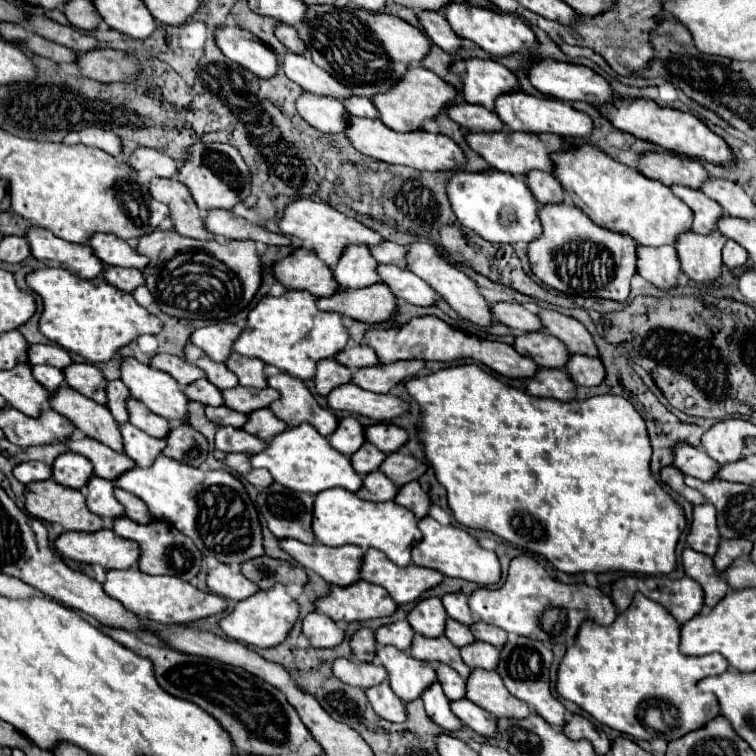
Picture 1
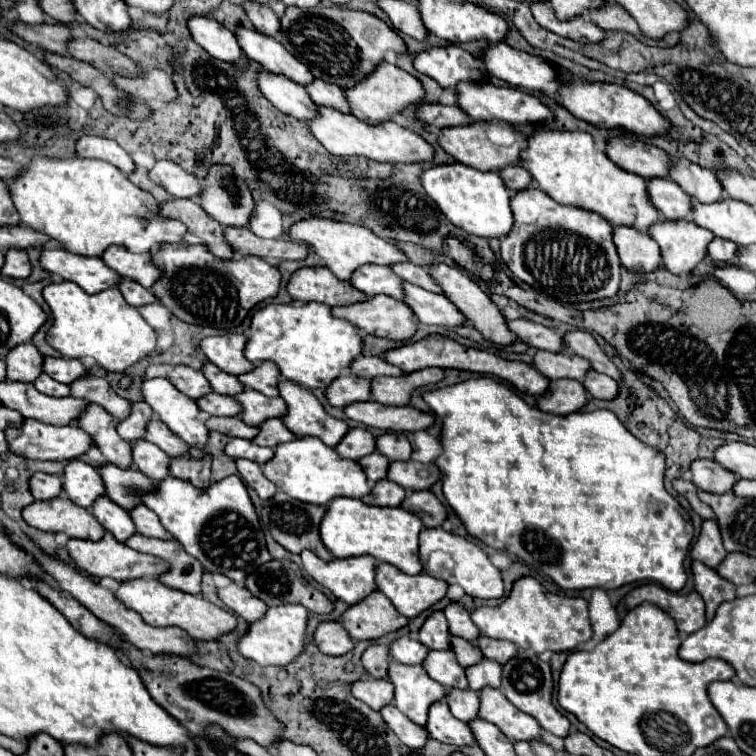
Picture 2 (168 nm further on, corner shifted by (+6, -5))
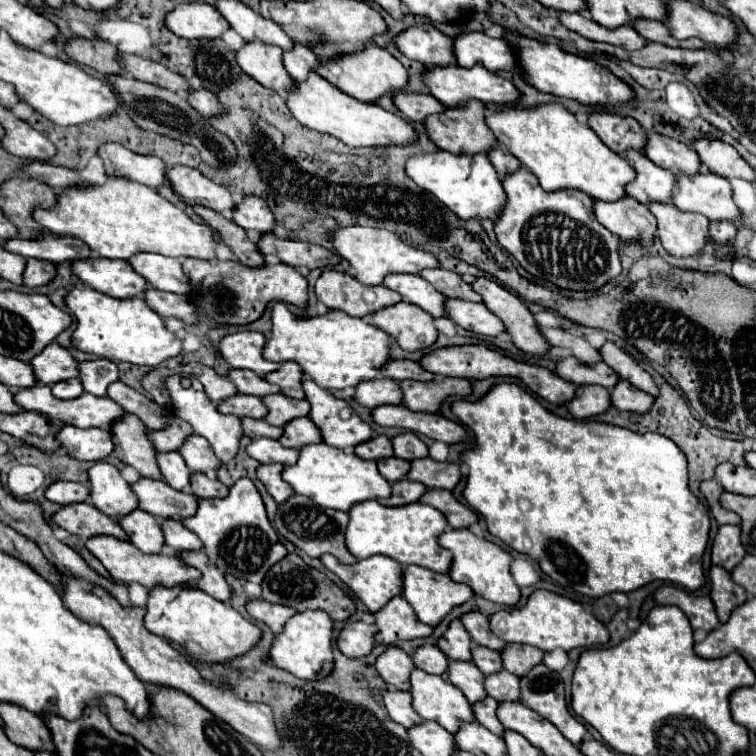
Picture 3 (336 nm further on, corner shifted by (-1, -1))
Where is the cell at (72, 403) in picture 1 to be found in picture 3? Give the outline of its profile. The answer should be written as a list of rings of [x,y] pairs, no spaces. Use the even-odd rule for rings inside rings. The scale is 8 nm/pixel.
[[[125,415],[117,423],[113,423],[111,433],[113,433],[113,443],[115,443],[115,455],[139,469],[143,477],[149,479],[163,479],[159,467],[157,467],[157,451],[149,439],[145,439],[145,423],[137,415]]]

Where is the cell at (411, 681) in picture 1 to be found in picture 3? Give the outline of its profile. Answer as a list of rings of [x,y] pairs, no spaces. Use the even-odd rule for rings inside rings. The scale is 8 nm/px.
[[[415,669],[411,673],[411,695],[413,707],[423,719],[437,721],[451,733],[459,731],[461,723],[475,721],[471,703],[457,687],[445,683],[443,677]]]

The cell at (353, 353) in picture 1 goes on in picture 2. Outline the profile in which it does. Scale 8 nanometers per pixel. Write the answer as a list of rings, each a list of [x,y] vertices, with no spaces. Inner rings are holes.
[[[358,357],[354,359],[354,363],[350,363],[350,371],[358,377],[366,377],[366,379],[372,379],[372,377],[380,377],[380,375],[402,375],[402,371],[390,363],[386,363],[382,357]]]

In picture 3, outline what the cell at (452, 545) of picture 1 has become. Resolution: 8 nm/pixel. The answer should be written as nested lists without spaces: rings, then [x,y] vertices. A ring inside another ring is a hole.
[[[447,529],[441,537],[439,537],[439,543],[441,547],[449,549],[453,553],[453,565],[451,565],[451,571],[449,571],[449,577],[457,583],[465,583],[469,585],[475,595],[487,599],[487,601],[493,601],[493,603],[499,603],[499,605],[517,605],[519,599],[521,599],[521,591],[517,587],[517,583],[513,581],[511,577],[511,553],[501,549],[499,545],[487,541],[487,539],[481,539],[477,535],[473,535],[469,529]]]

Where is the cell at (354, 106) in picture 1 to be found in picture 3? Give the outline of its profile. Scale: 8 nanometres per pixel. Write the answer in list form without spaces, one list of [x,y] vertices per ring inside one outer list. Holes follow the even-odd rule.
[[[293,41],[293,51],[283,51],[283,65],[293,79],[305,81],[317,65],[317,57],[313,55],[313,51],[309,51],[309,47]]]

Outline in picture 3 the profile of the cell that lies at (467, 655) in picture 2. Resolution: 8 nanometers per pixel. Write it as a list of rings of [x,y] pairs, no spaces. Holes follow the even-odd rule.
[[[481,645],[473,647],[473,663],[485,673],[485,675],[493,675],[497,671],[503,671],[503,659],[499,651],[491,651],[485,649]]]

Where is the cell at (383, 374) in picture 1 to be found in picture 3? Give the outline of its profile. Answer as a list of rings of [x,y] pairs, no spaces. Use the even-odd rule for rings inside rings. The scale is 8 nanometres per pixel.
[[[441,377],[437,381],[421,383],[421,381],[401,381],[399,383],[405,397],[405,407],[411,411],[423,411],[423,413],[439,413],[441,403],[455,395],[455,397],[467,397],[471,395],[471,383],[467,379],[451,379]]]

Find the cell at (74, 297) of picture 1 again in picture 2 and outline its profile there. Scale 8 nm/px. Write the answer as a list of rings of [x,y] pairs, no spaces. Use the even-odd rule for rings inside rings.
[[[60,281],[60,283],[46,285],[42,295],[44,295],[44,299],[50,307],[50,315],[52,315],[52,325],[46,333],[46,343],[52,345],[56,351],[60,351],[64,357],[76,357],[76,359],[92,357],[106,371],[124,371],[130,365],[134,365],[138,359],[142,359],[144,355],[148,355],[156,349],[154,329],[142,319],[142,315],[138,313],[136,307],[130,307],[124,301],[124,297],[120,295],[120,291],[116,287],[110,287],[106,291],[88,295],[76,283]]]

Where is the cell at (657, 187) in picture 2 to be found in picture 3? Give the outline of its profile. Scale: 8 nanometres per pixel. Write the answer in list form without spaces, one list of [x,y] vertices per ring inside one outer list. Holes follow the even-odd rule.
[[[627,151],[625,159],[631,161],[637,173],[635,179],[629,183],[629,187],[625,187],[625,193],[629,193],[631,197],[635,197],[645,205],[651,201],[661,203],[671,201],[675,189],[675,175],[671,171],[657,167],[639,151]]]

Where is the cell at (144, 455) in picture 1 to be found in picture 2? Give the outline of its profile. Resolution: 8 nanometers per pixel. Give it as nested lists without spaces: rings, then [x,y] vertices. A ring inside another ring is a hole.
[[[136,439],[130,445],[132,445],[134,463],[138,465],[138,469],[148,479],[158,483],[164,477],[168,477],[168,461],[170,461],[170,457],[158,445],[154,445],[154,443],[146,441],[146,439]]]

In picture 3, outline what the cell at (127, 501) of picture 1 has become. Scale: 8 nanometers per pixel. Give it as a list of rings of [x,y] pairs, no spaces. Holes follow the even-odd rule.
[[[165,519],[161,521],[161,527],[165,531],[165,545],[177,553],[181,551],[201,551],[203,543],[193,535],[193,531],[185,529],[181,521]]]

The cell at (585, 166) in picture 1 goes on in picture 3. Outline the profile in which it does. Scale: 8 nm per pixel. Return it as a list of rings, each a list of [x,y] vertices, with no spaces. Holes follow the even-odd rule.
[[[561,103],[537,107],[505,107],[485,117],[487,127],[505,149],[529,169],[545,191],[579,189],[599,201],[615,201],[625,195],[625,185],[633,181],[635,171],[625,157],[613,153],[587,125],[581,125]]]

